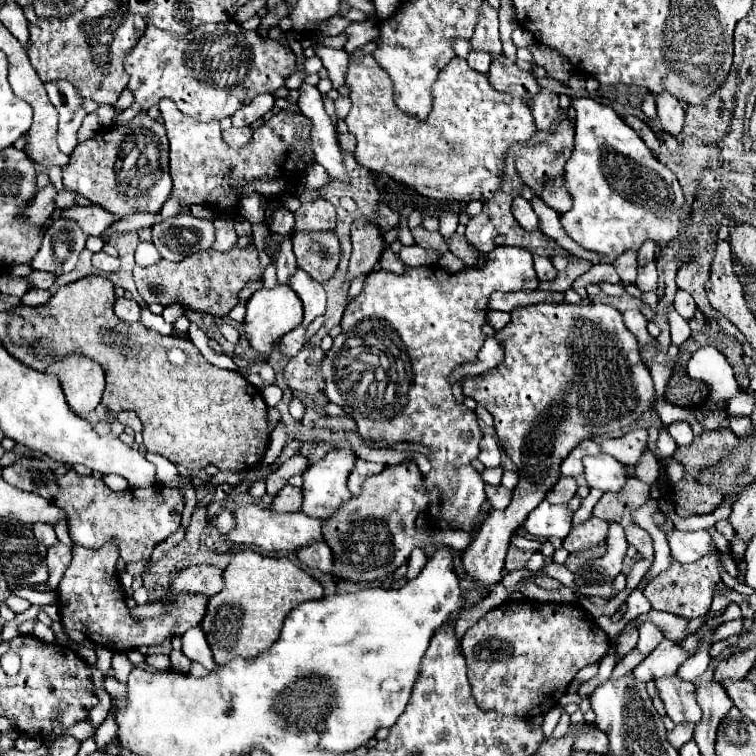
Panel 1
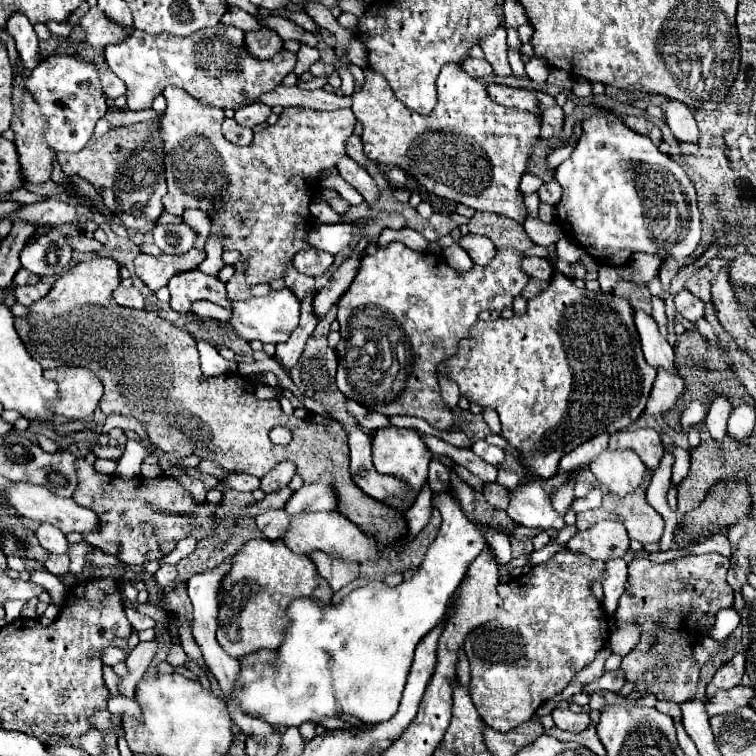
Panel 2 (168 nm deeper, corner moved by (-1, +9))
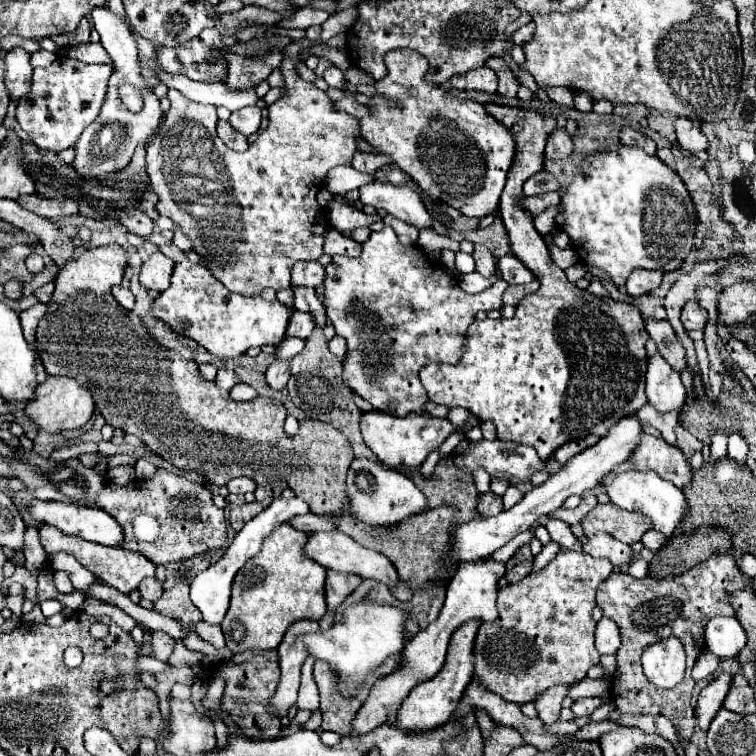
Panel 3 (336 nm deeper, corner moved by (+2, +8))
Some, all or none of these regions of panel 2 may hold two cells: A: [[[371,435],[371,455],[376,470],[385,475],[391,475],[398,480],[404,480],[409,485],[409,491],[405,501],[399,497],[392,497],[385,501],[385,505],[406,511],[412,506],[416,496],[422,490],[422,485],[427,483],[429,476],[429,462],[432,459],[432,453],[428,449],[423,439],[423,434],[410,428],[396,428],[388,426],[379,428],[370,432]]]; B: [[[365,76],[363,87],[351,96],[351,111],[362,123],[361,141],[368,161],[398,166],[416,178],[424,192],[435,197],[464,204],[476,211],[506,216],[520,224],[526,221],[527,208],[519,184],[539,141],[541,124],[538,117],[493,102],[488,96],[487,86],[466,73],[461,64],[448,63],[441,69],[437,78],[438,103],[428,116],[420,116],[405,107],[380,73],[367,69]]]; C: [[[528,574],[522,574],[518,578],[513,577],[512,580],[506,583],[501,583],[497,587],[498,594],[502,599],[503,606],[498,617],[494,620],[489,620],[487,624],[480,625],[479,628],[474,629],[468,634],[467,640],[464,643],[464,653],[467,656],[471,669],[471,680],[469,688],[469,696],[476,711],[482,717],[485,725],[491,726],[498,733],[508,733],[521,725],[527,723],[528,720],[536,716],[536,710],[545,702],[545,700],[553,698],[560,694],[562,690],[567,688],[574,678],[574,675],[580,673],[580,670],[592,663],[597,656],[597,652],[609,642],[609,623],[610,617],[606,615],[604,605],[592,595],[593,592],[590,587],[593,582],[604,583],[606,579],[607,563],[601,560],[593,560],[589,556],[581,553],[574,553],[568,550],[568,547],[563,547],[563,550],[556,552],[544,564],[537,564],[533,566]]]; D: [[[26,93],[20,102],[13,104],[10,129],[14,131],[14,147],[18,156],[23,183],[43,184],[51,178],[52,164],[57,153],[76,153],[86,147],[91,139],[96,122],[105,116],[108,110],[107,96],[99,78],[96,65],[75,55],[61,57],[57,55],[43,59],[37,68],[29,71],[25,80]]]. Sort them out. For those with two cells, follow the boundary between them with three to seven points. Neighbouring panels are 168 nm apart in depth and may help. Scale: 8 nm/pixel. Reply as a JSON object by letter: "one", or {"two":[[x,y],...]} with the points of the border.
{"A":"one","B":"one","C":"one","D":{"two":[[26,90],[35,101],[44,122],[45,126],[42,131],[44,142],[56,153]]}}

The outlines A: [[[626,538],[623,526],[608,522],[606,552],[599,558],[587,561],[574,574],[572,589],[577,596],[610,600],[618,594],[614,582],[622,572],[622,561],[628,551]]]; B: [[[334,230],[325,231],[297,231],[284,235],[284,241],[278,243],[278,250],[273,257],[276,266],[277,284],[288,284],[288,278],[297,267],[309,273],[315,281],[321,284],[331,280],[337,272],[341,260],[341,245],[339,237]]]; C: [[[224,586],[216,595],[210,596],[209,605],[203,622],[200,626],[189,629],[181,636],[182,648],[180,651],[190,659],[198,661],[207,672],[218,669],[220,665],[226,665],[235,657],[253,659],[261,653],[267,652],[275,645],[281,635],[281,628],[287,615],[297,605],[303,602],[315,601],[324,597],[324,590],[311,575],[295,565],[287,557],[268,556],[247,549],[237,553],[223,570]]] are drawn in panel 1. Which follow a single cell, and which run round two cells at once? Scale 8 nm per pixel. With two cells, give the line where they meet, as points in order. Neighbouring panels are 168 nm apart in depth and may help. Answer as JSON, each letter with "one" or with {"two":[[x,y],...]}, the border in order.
{"A":"one","B":{"two":[[292,234],[291,247],[298,266]]},"C":{"two":[[200,625],[203,636],[210,648],[212,659],[217,666]]}}

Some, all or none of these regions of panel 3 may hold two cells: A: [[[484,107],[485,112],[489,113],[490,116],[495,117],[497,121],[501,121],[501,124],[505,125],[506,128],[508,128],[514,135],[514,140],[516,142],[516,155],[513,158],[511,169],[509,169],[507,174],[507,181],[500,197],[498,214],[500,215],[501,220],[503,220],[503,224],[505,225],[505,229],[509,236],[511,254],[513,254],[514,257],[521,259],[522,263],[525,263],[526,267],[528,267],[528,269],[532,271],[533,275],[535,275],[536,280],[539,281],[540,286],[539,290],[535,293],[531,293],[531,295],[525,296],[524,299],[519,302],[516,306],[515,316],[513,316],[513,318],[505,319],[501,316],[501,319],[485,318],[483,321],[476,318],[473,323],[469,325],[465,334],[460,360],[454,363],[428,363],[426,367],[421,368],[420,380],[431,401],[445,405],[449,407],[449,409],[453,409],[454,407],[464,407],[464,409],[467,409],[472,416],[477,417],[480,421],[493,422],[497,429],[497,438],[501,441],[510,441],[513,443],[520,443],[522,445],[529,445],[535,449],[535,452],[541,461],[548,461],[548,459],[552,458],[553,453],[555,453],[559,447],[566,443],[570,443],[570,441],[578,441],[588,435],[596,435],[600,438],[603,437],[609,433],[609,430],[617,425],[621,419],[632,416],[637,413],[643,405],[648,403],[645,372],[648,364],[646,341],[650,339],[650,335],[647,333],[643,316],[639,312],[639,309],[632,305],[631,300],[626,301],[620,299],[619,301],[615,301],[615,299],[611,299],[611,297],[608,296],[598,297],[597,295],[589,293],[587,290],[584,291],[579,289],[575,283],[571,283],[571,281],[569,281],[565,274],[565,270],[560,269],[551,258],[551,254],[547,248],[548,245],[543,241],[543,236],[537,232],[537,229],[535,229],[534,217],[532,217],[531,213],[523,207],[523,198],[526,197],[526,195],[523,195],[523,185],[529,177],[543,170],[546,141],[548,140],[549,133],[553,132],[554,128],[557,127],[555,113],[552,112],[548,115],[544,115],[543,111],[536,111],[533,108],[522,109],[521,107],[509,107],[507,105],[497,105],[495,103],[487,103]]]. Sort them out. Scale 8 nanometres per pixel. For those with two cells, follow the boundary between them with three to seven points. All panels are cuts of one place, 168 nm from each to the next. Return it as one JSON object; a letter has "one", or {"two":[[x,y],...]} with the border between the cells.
{"A":"one"}

